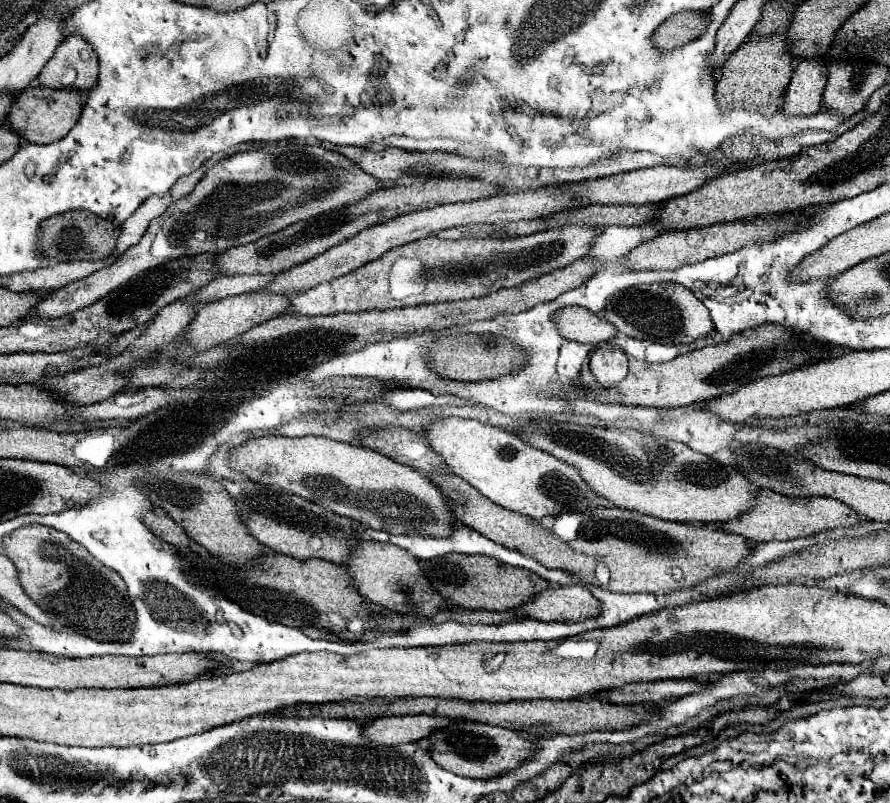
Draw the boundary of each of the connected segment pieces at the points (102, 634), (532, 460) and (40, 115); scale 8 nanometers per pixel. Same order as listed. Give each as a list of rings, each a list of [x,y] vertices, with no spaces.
[[[30,524],[6,536],[2,550],[16,562],[24,592],[44,608],[44,612],[50,612],[50,618],[60,626],[96,640],[128,640],[132,636],[134,610],[120,574],[100,564],[84,546],[72,542],[66,534],[42,524]]]
[[[442,418],[428,424],[422,430],[428,438],[432,450],[444,458],[446,466],[476,490],[480,490],[494,504],[504,506],[506,510],[530,516],[544,518],[556,516],[560,512],[584,512],[588,508],[602,506],[602,498],[584,484],[576,470],[554,456],[532,448],[522,442],[516,434],[482,424],[478,420],[464,418]]]
[[[28,88],[14,96],[12,108],[6,116],[6,124],[22,136],[26,142],[34,144],[50,144],[54,140],[60,140],[72,126],[76,124],[76,118],[82,110],[82,94],[76,90],[52,90],[52,88]]]

